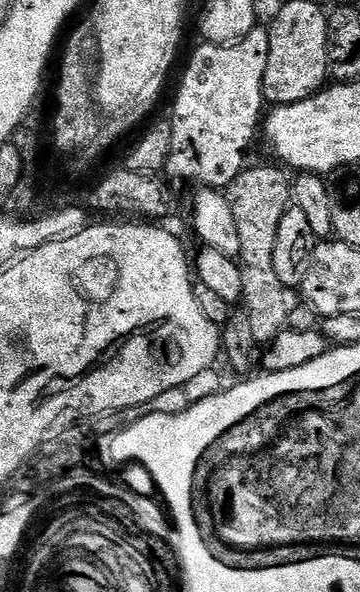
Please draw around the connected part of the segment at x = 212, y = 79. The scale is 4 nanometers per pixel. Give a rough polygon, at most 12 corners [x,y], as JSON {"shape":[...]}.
{"shape":[[270,33],[199,43],[165,175],[225,190],[264,120]]}

